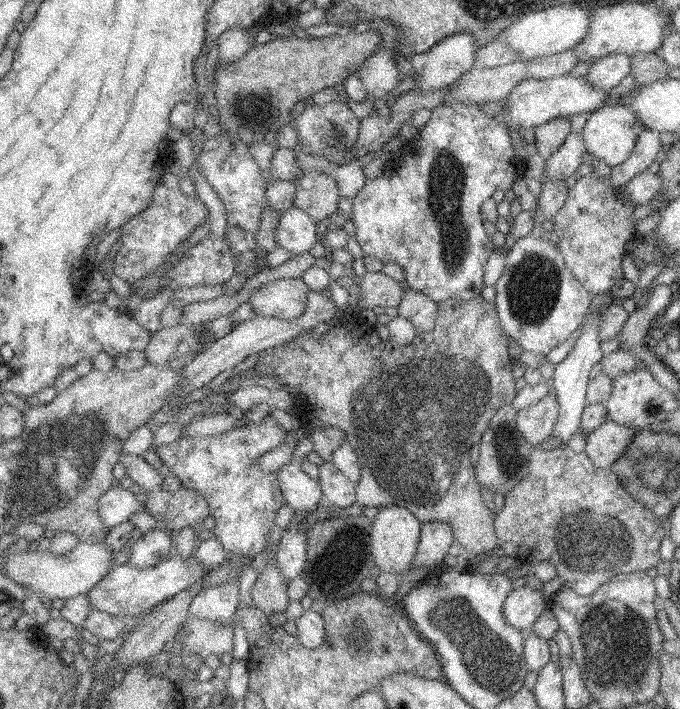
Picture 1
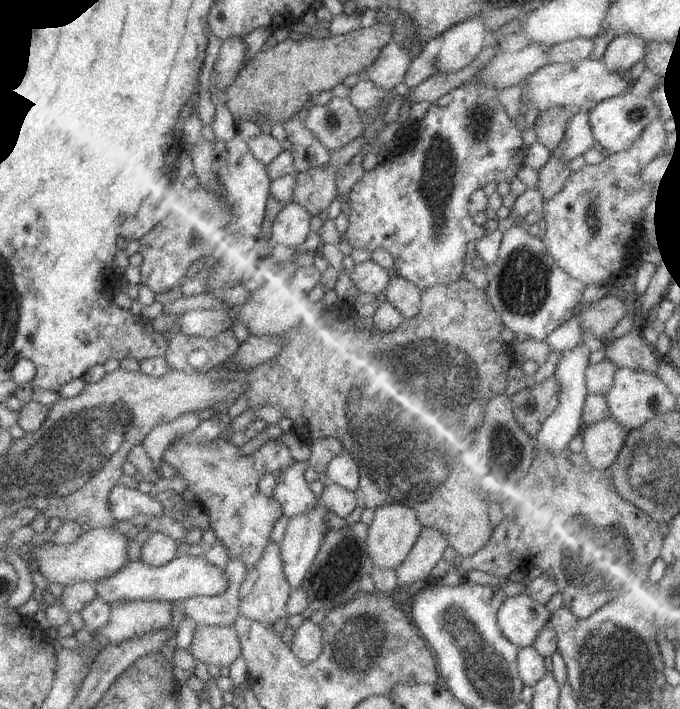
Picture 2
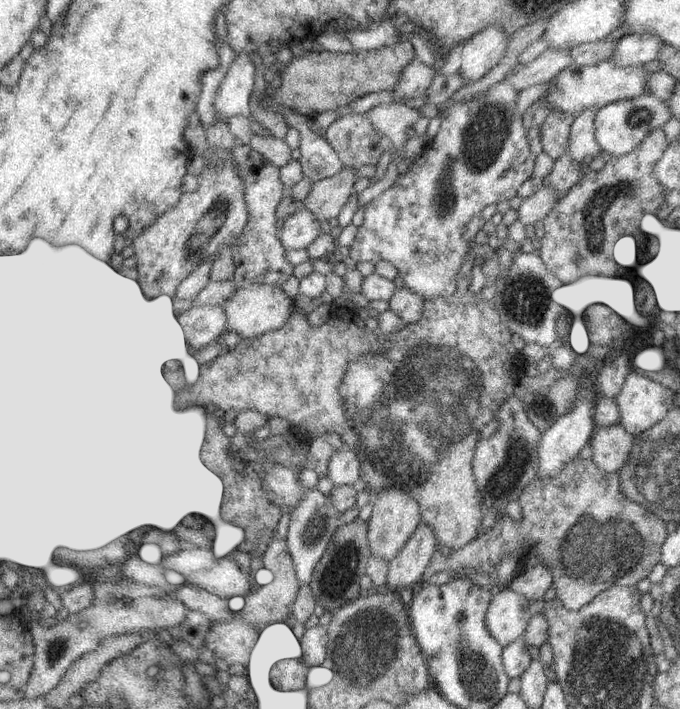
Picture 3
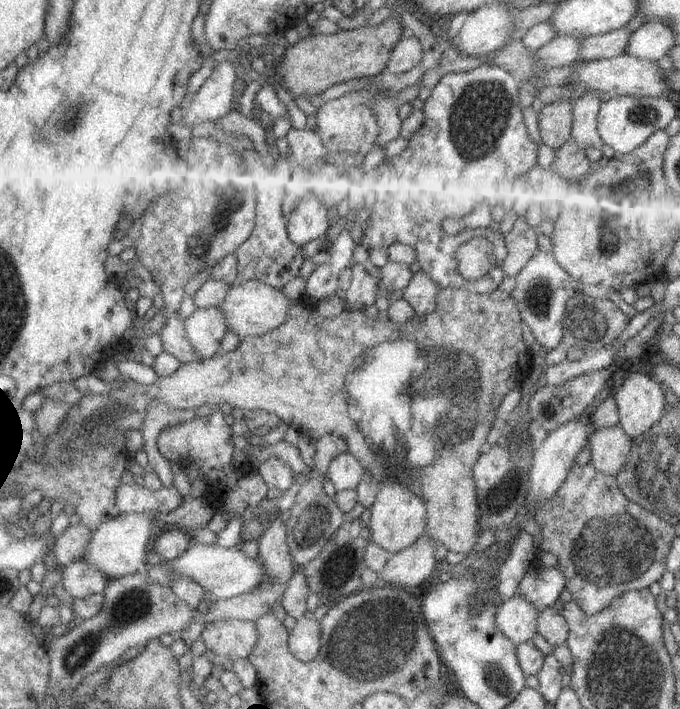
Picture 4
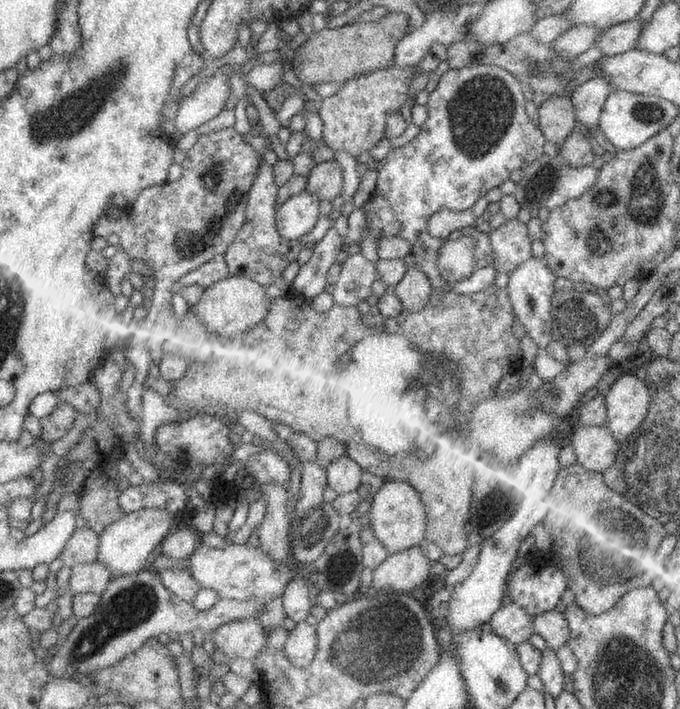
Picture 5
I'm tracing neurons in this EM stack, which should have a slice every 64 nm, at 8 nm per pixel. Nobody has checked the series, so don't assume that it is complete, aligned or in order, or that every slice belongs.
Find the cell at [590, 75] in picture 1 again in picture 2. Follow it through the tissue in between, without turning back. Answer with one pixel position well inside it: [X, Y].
[624, 52]

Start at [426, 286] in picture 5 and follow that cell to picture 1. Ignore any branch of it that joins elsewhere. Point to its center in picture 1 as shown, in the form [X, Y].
[418, 307]

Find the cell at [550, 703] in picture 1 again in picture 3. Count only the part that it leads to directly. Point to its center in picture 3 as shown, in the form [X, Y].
[533, 683]

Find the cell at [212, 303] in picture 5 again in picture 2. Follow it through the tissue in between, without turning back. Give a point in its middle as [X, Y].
[275, 310]

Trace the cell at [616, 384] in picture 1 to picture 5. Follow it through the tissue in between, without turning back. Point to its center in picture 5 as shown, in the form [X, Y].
[627, 400]

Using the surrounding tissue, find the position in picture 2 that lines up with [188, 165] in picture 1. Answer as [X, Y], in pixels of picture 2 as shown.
[195, 166]

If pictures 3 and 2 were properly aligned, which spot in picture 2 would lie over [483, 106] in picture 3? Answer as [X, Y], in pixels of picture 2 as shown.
[475, 87]

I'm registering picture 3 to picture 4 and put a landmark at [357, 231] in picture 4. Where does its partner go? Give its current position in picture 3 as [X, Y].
[349, 241]

